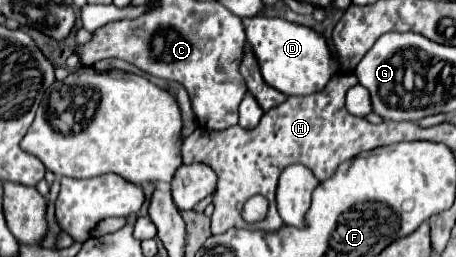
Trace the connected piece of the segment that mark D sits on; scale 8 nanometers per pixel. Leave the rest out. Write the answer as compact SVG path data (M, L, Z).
M256 16L256 22L252 18L244 18L242 24L246 30L246 46L254 52L264 82L280 90L282 94L314 94L322 90L326 82L334 76L336 62L328 52L326 40L314 30L282 18L266 16Z

